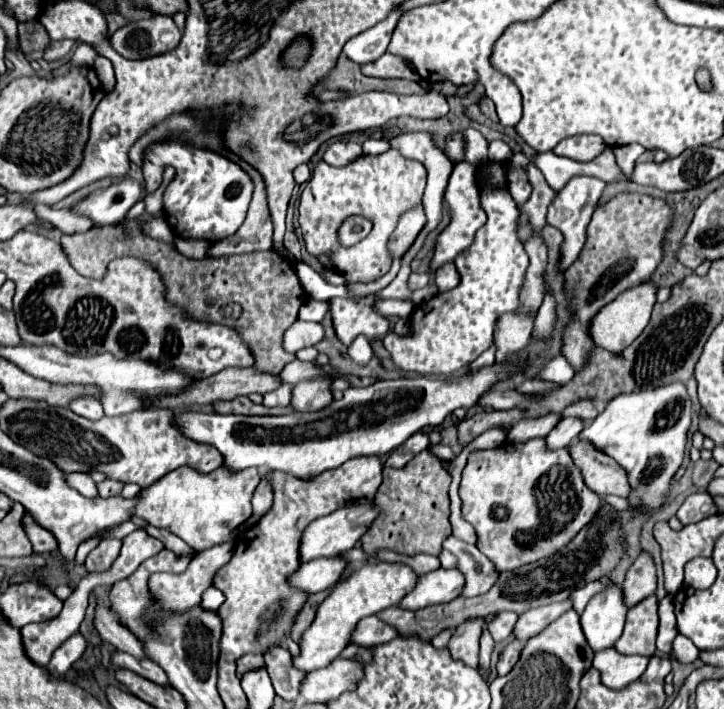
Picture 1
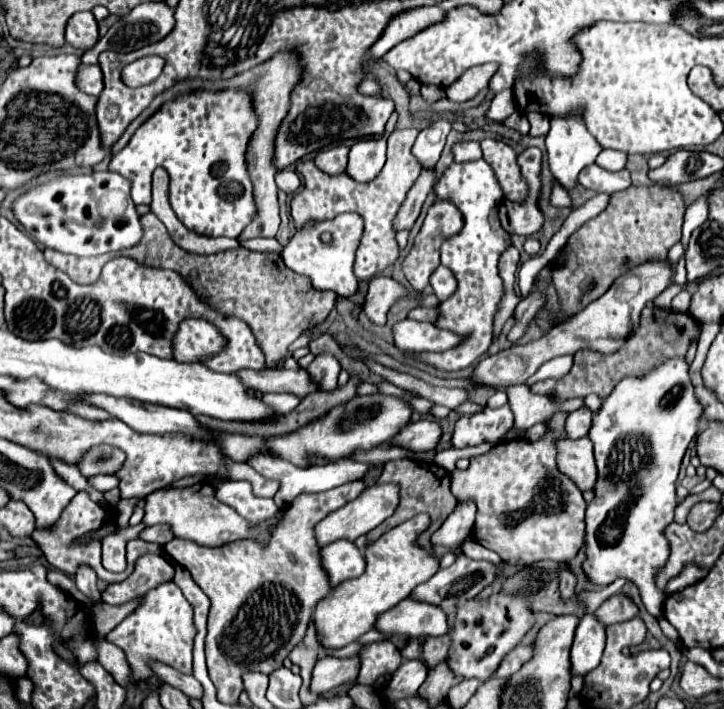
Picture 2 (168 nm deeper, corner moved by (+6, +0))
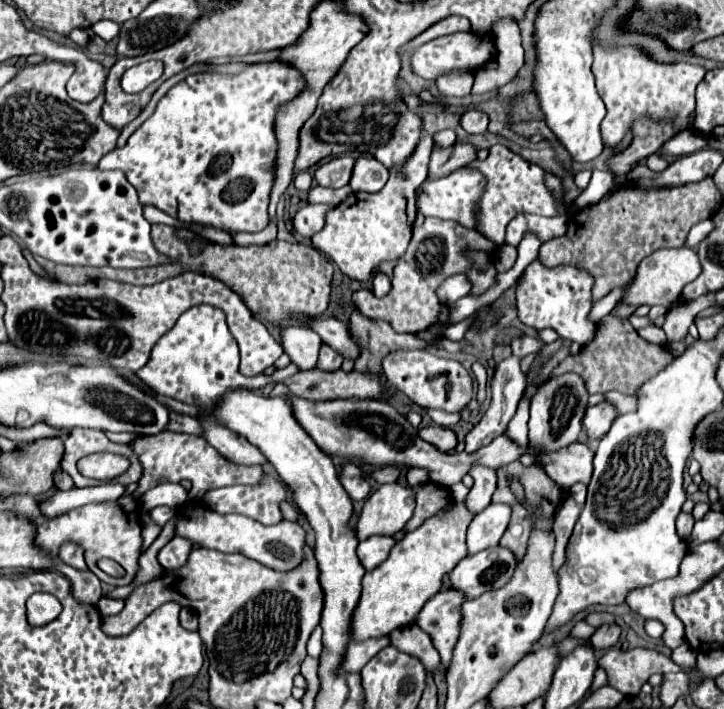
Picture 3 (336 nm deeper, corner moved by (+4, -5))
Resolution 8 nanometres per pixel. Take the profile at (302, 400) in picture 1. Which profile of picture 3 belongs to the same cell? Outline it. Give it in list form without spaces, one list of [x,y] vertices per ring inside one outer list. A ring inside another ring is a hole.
[[[322,345],[320,347],[320,357],[318,357],[318,363],[316,363],[316,367],[320,369],[320,371],[338,371],[340,369],[340,365],[342,365],[342,357],[330,347],[330,345]]]

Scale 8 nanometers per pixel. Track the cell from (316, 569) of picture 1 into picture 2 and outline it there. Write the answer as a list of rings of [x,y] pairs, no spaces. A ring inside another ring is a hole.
[[[338,540],[322,548],[324,568],[330,576],[330,586],[338,586],[348,578],[360,576],[366,568],[364,554],[356,548],[352,540]]]

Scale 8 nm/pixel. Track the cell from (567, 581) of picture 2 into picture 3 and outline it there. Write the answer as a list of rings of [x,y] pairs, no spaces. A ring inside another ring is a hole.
[[[566,497],[562,501],[562,505],[556,511],[556,519],[554,519],[554,535],[556,535],[556,547],[554,547],[554,555],[552,555],[552,569],[558,573],[566,561],[566,545],[568,539],[572,535],[572,529],[576,525],[576,519],[580,515],[580,507],[574,503],[574,499]]]

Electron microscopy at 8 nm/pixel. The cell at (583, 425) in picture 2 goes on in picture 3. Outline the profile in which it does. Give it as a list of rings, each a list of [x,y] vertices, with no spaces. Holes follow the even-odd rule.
[[[598,403],[594,407],[586,409],[586,415],[582,419],[582,429],[588,441],[598,441],[602,435],[608,433],[608,427],[612,425],[612,419],[616,417],[616,409],[610,403]]]

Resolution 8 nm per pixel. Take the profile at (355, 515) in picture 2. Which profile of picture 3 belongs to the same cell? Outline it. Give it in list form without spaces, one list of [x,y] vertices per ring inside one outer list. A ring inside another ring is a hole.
[[[380,485],[360,511],[358,523],[354,527],[356,539],[366,539],[370,535],[394,535],[402,531],[406,521],[414,511],[414,491],[400,485]]]

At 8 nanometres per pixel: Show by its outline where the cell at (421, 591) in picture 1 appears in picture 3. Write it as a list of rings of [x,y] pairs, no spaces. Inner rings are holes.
[[[490,547],[476,555],[464,557],[450,573],[450,589],[460,591],[466,599],[476,599],[492,589],[504,587],[516,569],[516,559],[508,549]]]

